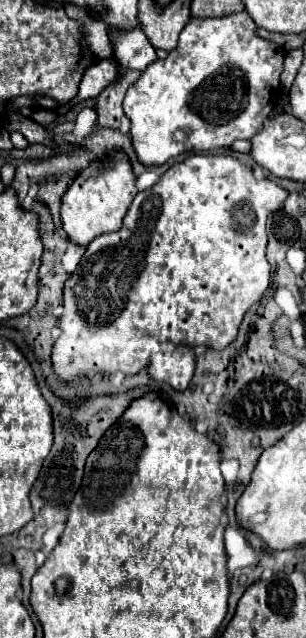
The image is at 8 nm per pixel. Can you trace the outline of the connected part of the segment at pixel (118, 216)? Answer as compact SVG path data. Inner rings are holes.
M123 150L115 152L113 160L91 162L85 170L81 170L71 182L69 190L63 194L61 202L61 222L67 238L75 244L87 246L99 234L121 230L121 222L129 210L129 204L139 192L135 182L137 178L133 174L133 166Z

